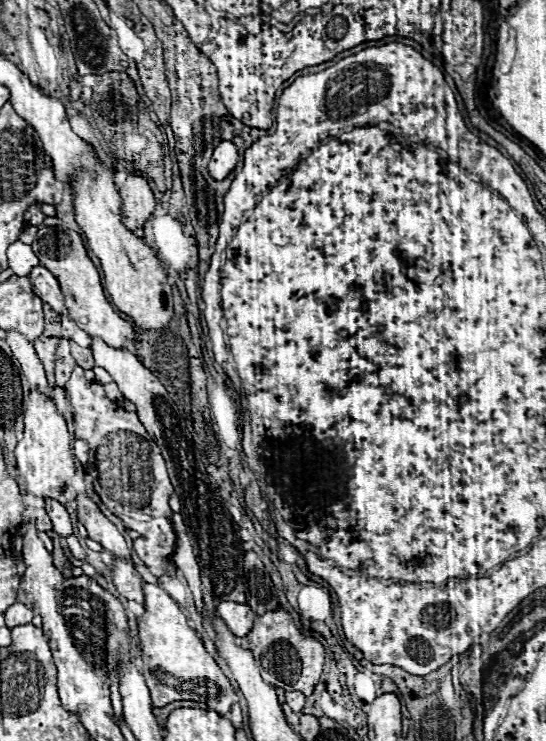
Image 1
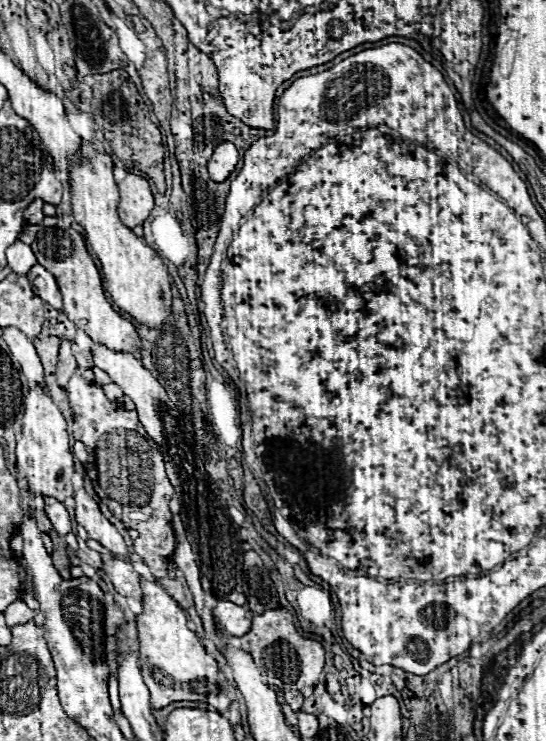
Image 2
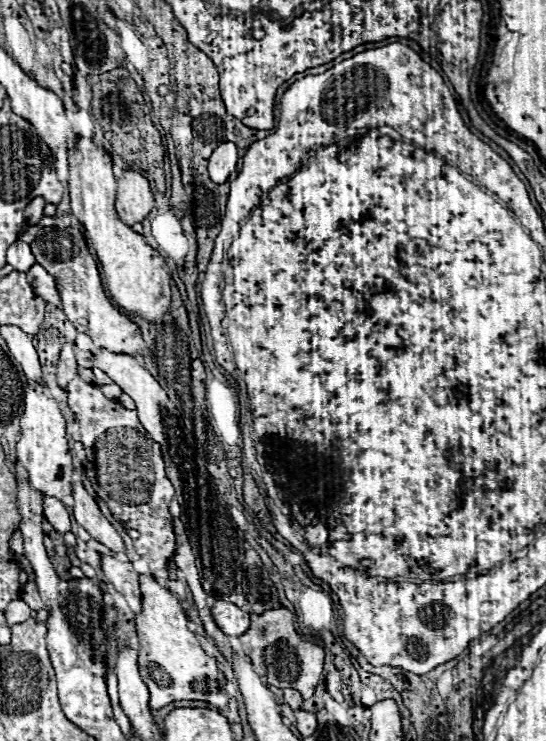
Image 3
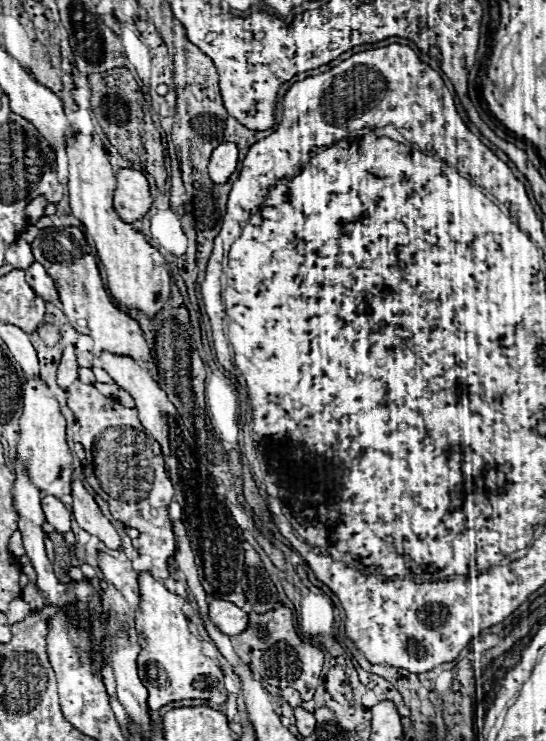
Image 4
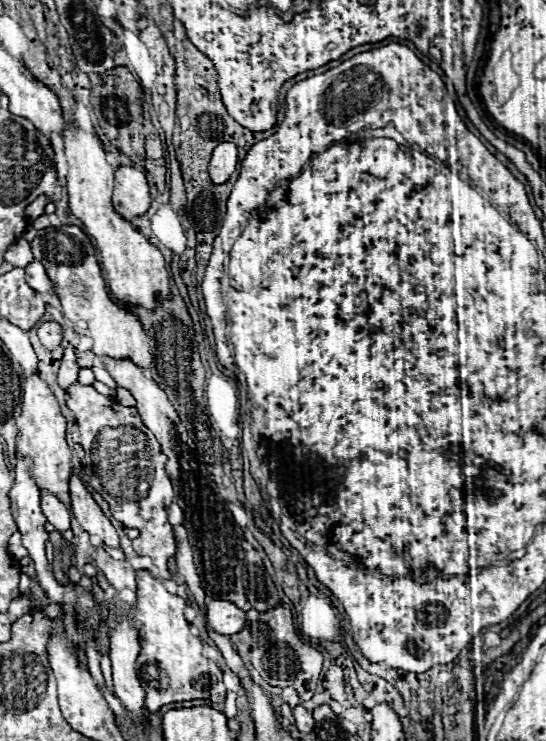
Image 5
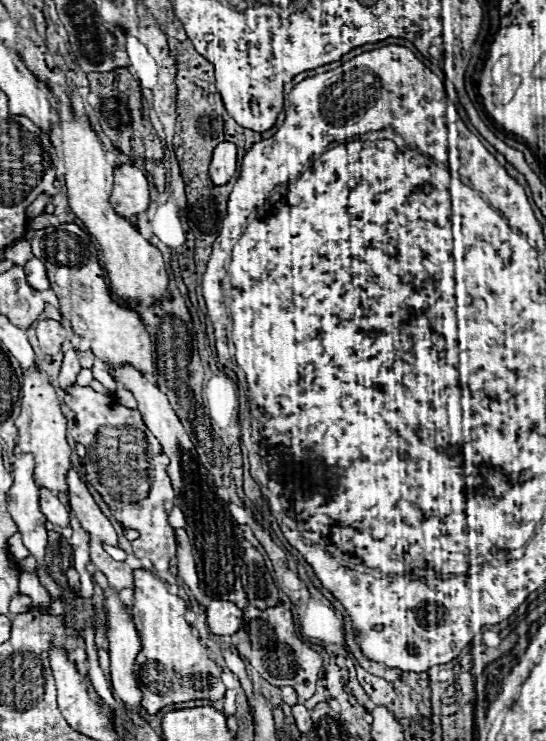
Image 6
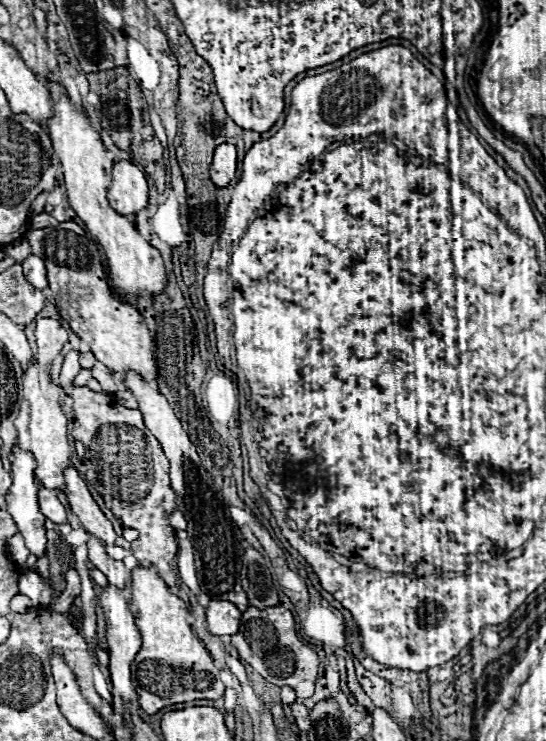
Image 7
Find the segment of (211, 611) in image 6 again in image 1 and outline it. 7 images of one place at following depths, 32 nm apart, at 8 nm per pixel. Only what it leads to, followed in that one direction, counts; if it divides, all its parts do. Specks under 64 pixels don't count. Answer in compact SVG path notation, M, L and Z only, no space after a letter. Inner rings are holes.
M230 600L220 602L216 606L216 616L222 618L224 624L228 626L228 630L238 638L246 636L252 630L252 624L256 618L256 614L246 604L236 604Z

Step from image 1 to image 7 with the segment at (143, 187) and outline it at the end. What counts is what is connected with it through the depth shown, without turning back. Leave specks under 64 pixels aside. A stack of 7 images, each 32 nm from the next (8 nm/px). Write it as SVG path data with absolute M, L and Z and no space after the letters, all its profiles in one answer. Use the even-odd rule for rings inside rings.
M120 160L112 166L108 200L112 208L122 216L132 216L148 204L148 182L142 168L132 162Z

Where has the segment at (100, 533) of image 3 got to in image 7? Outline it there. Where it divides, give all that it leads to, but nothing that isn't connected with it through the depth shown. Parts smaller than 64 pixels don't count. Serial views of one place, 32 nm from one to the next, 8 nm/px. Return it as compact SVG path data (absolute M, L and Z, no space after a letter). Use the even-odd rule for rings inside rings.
M68 466L64 470L64 476L66 476L64 494L68 498L68 504L70 504L72 512L80 518L84 530L90 532L92 536L100 538L106 544L114 544L116 542L116 534L114 534L112 522L102 514L102 510L98 508L98 504L90 496L86 482L78 476L74 466Z

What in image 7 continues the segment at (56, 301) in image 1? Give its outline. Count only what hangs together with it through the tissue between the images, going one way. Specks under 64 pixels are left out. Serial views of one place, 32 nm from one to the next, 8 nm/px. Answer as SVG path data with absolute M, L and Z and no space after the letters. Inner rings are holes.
M30 254L30 256L22 262L22 268L24 268L26 280L28 280L34 288L44 290L44 288L48 286L48 282L46 282L46 268L44 268L44 260L42 260L42 258Z

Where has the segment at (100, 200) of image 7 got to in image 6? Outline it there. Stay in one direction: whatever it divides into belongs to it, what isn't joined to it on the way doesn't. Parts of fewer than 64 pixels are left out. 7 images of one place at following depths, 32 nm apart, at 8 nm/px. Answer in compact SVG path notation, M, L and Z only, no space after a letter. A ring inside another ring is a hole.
M58 102L58 122L52 126L50 134L60 140L58 152L62 154L66 166L66 188L70 208L84 222L88 234L94 236L100 244L98 248L104 254L104 266L110 278L112 292L124 300L154 304L158 298L166 296L168 272L160 250L148 240L144 240L130 220L118 216L112 210L108 198L112 192L114 168L106 160L106 152L98 134L80 118L76 118L74 110L62 102Z

